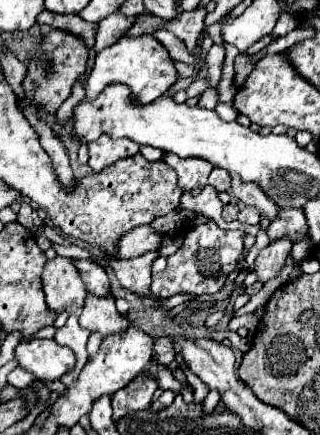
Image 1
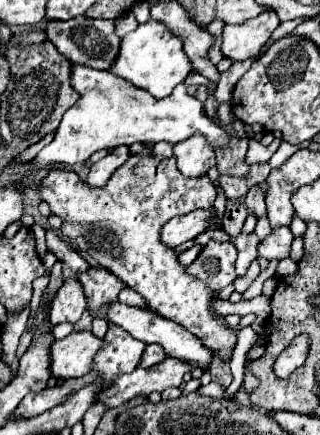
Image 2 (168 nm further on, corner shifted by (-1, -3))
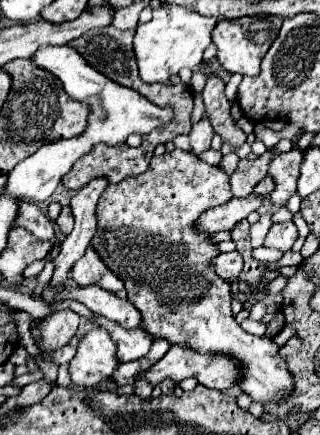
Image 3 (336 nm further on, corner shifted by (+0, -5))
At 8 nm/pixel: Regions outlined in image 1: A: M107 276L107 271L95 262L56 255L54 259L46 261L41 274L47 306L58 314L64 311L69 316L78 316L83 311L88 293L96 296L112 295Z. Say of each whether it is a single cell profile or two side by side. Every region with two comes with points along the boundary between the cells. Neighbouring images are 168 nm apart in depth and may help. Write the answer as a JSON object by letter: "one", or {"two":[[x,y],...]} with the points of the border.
{"A":{"two":[[74,259],[72,263],[88,292]]}}

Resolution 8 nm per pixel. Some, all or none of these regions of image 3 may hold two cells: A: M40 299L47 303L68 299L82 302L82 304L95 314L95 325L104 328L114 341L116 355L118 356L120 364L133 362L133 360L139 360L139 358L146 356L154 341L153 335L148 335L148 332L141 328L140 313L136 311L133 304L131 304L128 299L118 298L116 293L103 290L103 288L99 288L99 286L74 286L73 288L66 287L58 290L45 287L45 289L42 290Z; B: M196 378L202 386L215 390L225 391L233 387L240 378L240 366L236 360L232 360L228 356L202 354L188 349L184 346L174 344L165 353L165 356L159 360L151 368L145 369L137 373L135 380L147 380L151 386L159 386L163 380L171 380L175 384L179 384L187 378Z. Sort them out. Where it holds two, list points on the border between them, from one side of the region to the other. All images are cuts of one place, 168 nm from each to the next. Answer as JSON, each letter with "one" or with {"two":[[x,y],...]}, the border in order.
{"A":{"two":[[96,317],[102,316],[116,321],[127,329],[132,327],[140,328]]},"B":"one"}

